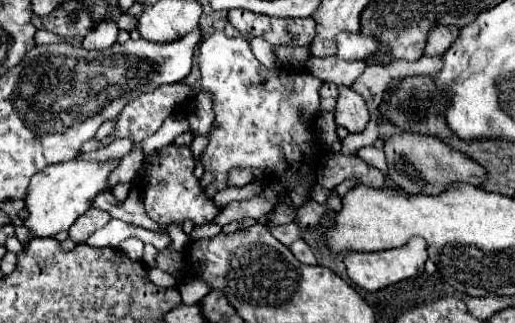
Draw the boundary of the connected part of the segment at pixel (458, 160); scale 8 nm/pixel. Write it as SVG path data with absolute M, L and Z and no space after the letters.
M398 133L384 141L384 153L388 161L388 173L390 179L404 189L406 193L428 193L438 195L444 189L448 189L450 183L470 183L480 187L484 181L484 167L474 163L470 157L466 157L460 151L450 149L444 141L438 141L430 135L418 135L418 133Z

